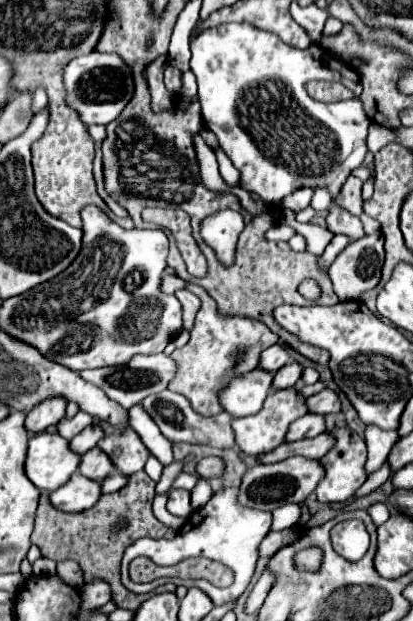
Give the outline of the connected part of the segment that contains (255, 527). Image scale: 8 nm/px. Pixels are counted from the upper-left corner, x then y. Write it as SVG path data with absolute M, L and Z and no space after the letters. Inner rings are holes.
M223 487L219 491L213 493L213 497L207 501L207 505L203 505L201 509L193 511L185 525L177 531L175 539L139 539L135 541L131 547L127 547L125 555L123 555L123 563L121 563L121 581L123 585L133 591L133 593L149 593L153 589L157 589L159 585L163 583L175 583L175 585L185 585L185 587L199 587L201 591L205 591L211 601L215 605L223 605L235 597L239 597L253 573L255 573L255 565L257 565L257 559L259 559L259 543L261 539L267 537L267 533L271 531L271 513L263 513L263 511L257 511L257 509L249 509L249 507L243 507L239 501L237 501L239 493L237 493L237 487ZM139 555L145 555L149 557L155 565L175 565L179 563L181 559L187 559L187 557L207 557L207 559L213 559L213 561L219 561L223 565L227 565L233 575L235 575L235 581L231 587L227 589L219 589L215 585L211 585L209 581L205 579L175 579L175 577L161 577L157 581L151 581L151 583L135 583L131 577L129 577L129 563L139 557Z

